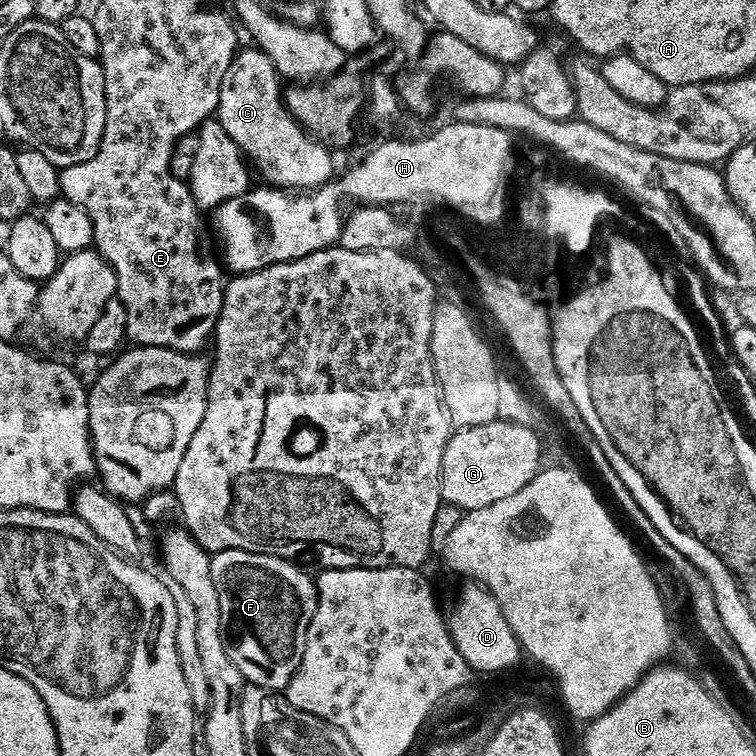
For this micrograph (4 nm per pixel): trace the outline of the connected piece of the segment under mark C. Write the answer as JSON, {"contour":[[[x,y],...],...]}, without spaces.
{"contour":[[[259,47],[250,48],[249,52],[237,51],[232,63],[224,69],[218,109],[220,125],[250,161],[251,167],[260,171],[260,176],[264,179],[261,181],[265,185],[279,190],[315,190],[323,188],[325,184],[331,184],[337,175],[336,160],[328,153],[331,151],[309,136],[289,112],[282,92],[280,96],[282,77],[270,58],[261,52]]]}

